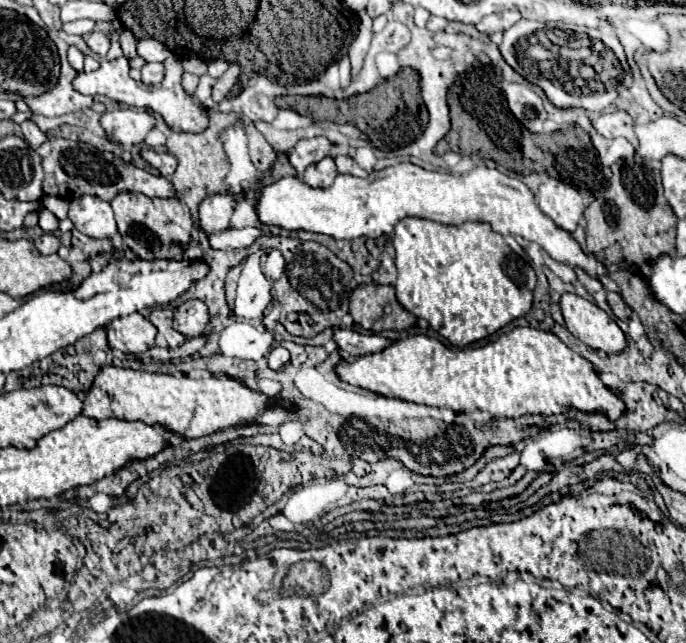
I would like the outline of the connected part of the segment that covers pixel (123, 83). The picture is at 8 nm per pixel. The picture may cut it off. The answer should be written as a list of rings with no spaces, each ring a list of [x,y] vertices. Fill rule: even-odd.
[[[170,55],[166,59],[166,79],[158,85],[146,85],[142,81],[134,81],[130,75],[128,75],[128,59],[126,57],[120,57],[120,59],[114,59],[114,61],[102,61],[100,69],[92,71],[92,73],[86,73],[86,71],[80,71],[74,79],[72,79],[72,87],[84,95],[106,95],[118,103],[124,103],[124,105],[132,105],[132,107],[150,107],[152,111],[158,111],[164,121],[174,129],[174,131],[192,131],[192,133],[198,133],[198,131],[204,131],[206,125],[208,125],[208,117],[204,113],[204,105],[200,103],[194,103],[194,99],[190,95],[186,95],[186,91],[182,89],[180,85],[180,75],[182,75],[182,65],[180,61]]]

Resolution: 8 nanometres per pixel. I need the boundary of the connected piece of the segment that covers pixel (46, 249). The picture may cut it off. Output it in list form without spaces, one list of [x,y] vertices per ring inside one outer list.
[[[44,233],[44,235],[40,235],[40,237],[34,239],[34,245],[36,245],[36,249],[38,249],[42,255],[50,255],[50,253],[56,253],[56,251],[58,251],[60,241],[58,241],[54,235]]]

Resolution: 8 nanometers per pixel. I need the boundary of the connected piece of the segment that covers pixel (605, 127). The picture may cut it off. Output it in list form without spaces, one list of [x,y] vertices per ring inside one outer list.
[[[624,111],[602,115],[602,117],[594,119],[592,125],[604,137],[626,137],[634,147],[638,145],[638,137],[634,135],[634,119]]]

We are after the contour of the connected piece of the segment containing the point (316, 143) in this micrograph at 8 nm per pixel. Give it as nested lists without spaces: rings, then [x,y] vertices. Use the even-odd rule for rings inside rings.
[[[312,137],[312,139],[300,139],[288,153],[290,165],[296,169],[298,175],[304,173],[304,169],[310,163],[320,161],[324,155],[332,155],[332,145],[326,137]]]

